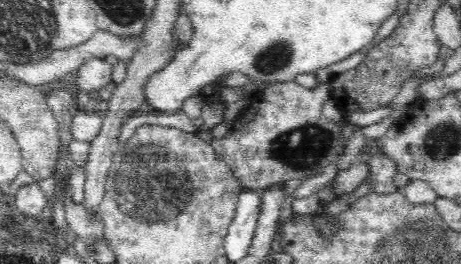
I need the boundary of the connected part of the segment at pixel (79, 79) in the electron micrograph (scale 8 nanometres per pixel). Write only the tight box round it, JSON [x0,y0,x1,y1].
[71,58,113,93]

